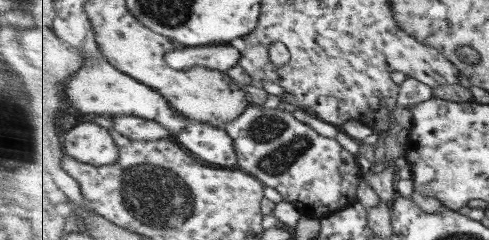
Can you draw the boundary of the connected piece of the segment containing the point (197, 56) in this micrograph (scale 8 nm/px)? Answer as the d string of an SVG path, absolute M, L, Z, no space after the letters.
M208 44L204 47L186 47L183 50L170 51L166 60L176 70L188 70L194 66L206 66L208 69L227 72L240 64L242 52L230 44Z

